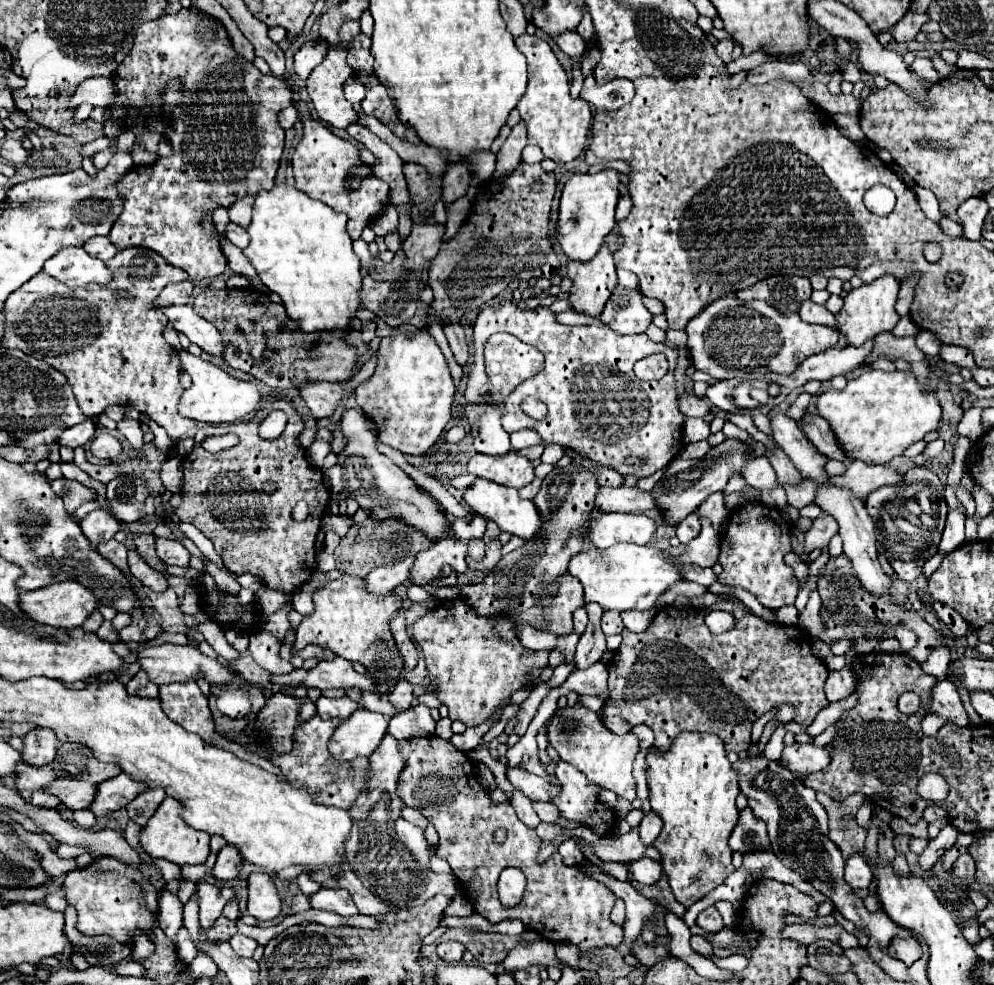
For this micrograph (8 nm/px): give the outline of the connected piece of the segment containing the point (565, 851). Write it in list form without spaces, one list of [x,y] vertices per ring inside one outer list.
[[[574,839],[564,841],[564,843],[558,847],[558,853],[560,853],[564,865],[570,865],[570,867],[578,867],[578,865],[582,865],[582,861],[584,861],[584,855],[582,855],[582,851],[578,849],[578,845],[576,845]]]

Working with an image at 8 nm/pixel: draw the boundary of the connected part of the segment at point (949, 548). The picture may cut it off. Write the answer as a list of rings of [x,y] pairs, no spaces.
[[[950,509],[944,535],[938,543],[938,553],[940,555],[952,553],[954,549],[958,549],[964,543],[964,519],[966,517],[958,509]]]

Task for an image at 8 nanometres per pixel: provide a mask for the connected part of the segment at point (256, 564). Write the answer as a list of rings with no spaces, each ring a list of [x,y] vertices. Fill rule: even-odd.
[[[272,401],[266,409],[258,411],[254,419],[232,425],[206,425],[194,435],[194,449],[182,461],[184,487],[182,503],[174,509],[174,515],[198,527],[222,557],[228,571],[242,575],[252,573],[264,585],[292,595],[316,569],[314,541],[320,531],[320,515],[330,501],[330,491],[322,483],[322,471],[312,467],[306,457],[306,449],[300,445],[298,435],[304,431],[302,417],[286,401]],[[282,409],[288,415],[284,433],[274,441],[258,437],[258,425],[274,411]],[[236,433],[240,443],[220,453],[208,453],[202,441],[212,435]],[[264,483],[274,483],[274,491],[266,493]],[[304,499],[310,509],[316,509],[316,517],[296,523],[292,519],[294,505]]]

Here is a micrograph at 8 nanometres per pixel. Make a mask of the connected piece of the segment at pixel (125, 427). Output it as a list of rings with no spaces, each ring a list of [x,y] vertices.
[[[124,417],[122,421],[118,421],[118,427],[116,429],[126,437],[126,441],[130,443],[130,447],[132,447],[134,453],[142,451],[144,441],[142,441],[142,429],[140,429],[140,423],[138,421]]]

